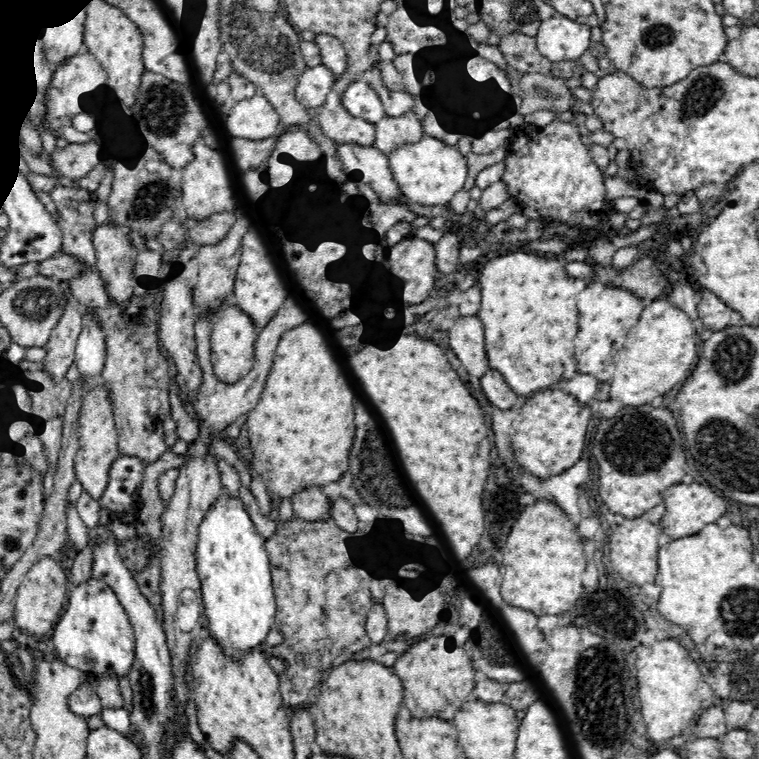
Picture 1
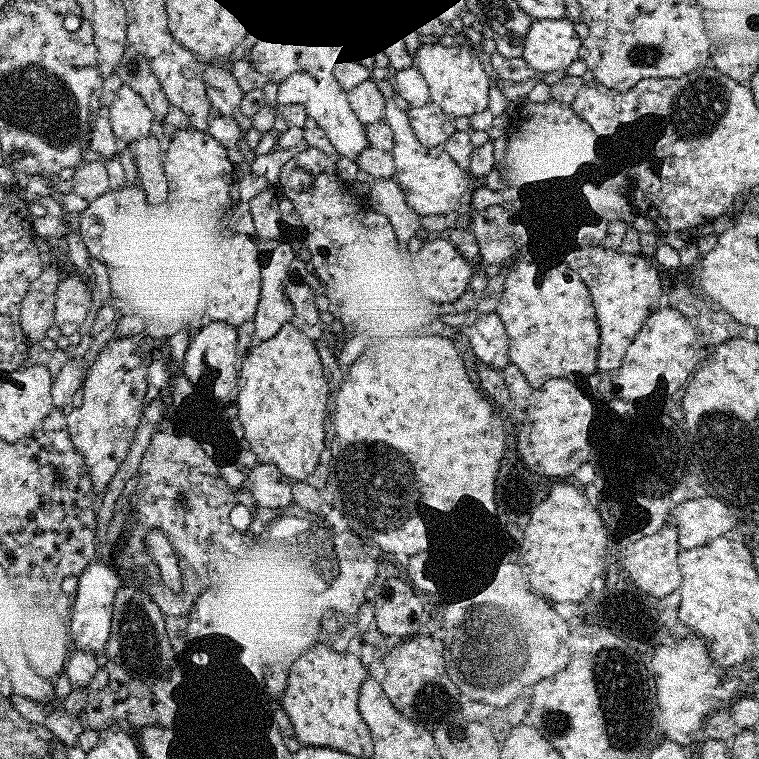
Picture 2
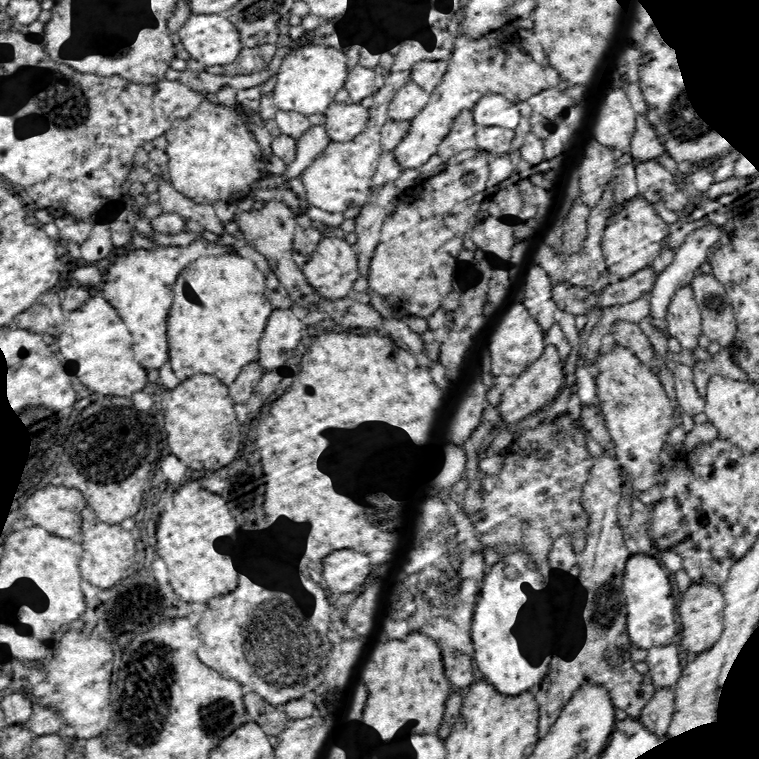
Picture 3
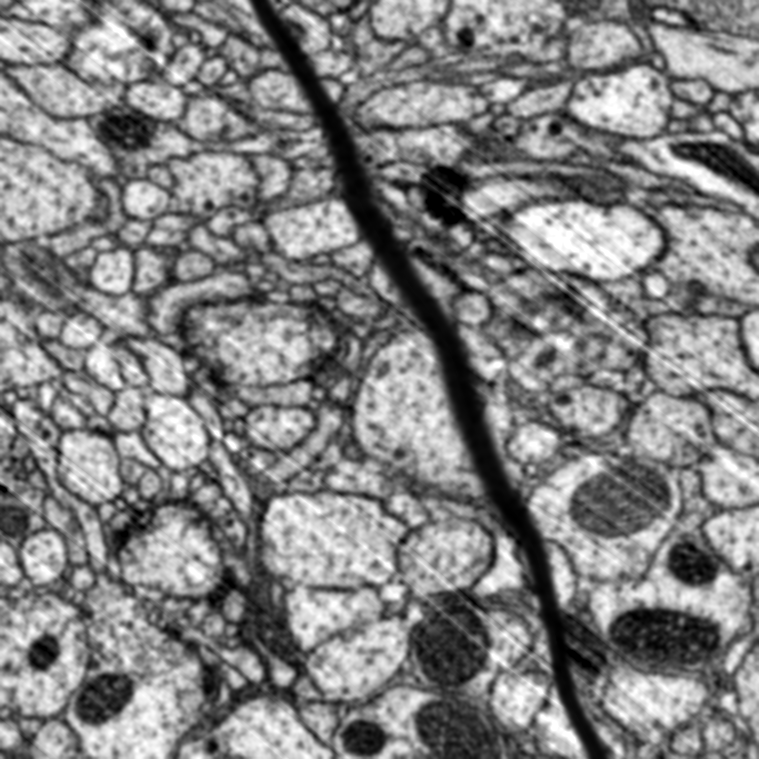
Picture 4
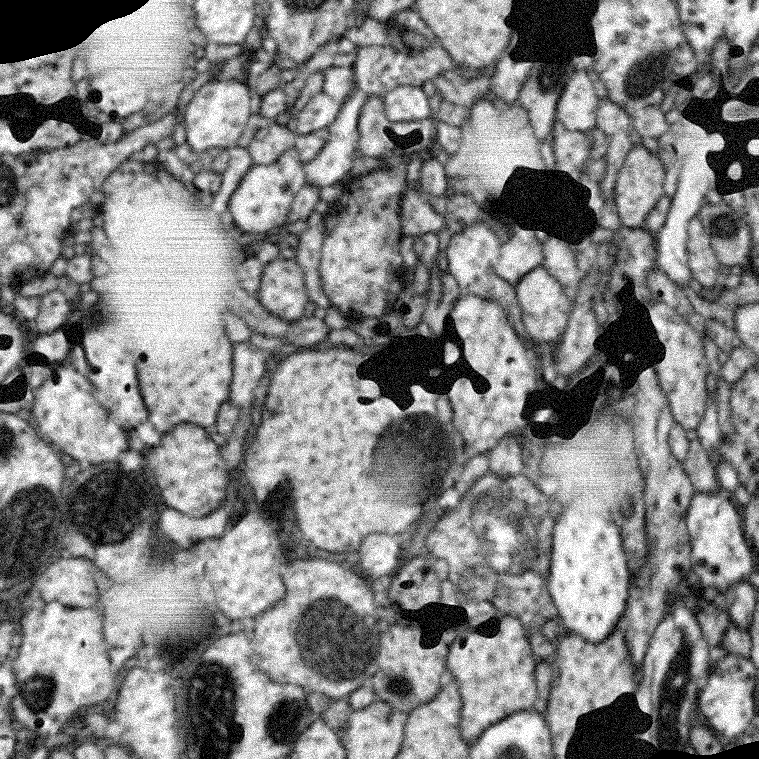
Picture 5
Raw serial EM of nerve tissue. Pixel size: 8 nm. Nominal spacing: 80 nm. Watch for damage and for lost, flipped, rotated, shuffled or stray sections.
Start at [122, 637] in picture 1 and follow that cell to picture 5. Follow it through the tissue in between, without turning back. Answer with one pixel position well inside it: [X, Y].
[721, 556]

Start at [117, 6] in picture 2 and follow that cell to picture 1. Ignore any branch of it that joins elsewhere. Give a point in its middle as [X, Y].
[111, 39]

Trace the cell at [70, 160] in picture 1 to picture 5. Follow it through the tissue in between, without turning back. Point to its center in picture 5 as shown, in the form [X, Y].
[612, 120]

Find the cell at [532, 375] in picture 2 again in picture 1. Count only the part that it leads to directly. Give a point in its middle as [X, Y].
[529, 307]

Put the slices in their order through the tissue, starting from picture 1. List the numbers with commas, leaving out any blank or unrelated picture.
1, 4, 5, 3, 2

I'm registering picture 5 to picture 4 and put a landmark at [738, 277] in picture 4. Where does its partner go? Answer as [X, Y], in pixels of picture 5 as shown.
[574, 703]

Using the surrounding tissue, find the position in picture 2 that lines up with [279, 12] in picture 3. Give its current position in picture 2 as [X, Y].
[487, 16]

